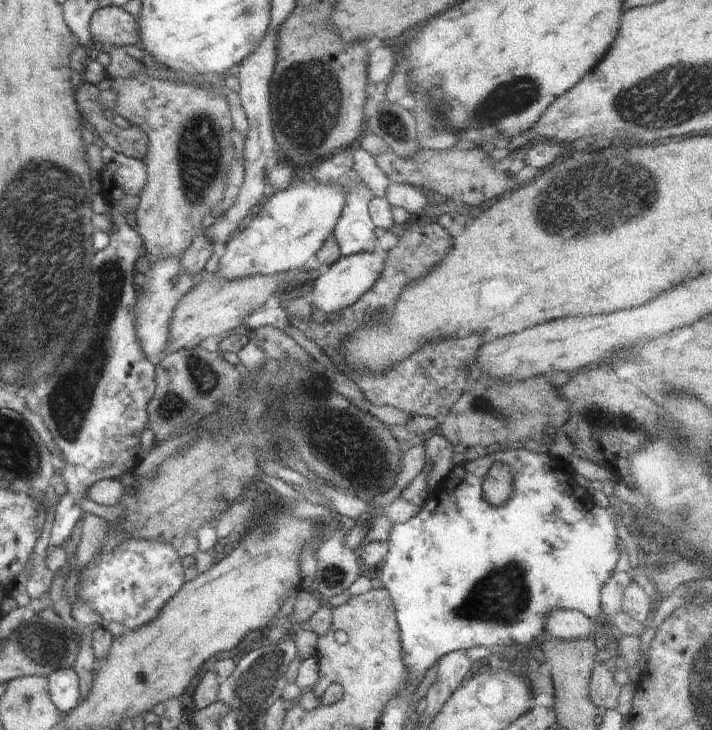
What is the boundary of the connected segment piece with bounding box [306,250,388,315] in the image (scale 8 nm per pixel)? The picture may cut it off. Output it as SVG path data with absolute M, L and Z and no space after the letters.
M372 250L371 252L360 252L360 254L347 257L341 256L332 266L328 267L324 274L310 281L310 285L306 289L310 304L314 304L325 315L340 312L343 308L352 306L376 284L378 276L384 268L386 256L388 256L388 250L381 253Z

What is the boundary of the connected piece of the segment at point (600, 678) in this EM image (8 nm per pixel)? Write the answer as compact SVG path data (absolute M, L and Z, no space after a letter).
M604 662L596 663L591 674L590 698L597 706L606 709L615 709L618 706L621 686L614 680L613 674Z

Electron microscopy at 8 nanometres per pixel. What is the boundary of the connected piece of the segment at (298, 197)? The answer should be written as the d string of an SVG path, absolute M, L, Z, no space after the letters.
M304 177L305 184L277 191L262 203L252 222L222 249L218 276L240 280L254 275L278 275L280 272L304 271L306 262L317 256L324 241L333 234L336 222L346 204L348 188L330 182L320 184Z

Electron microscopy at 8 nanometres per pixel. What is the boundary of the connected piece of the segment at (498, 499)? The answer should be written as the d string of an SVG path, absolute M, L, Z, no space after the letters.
M494 462L486 474L483 483L484 498L494 504L494 506L502 506L512 494L514 494L514 486L512 486L512 474L510 468L502 462Z

